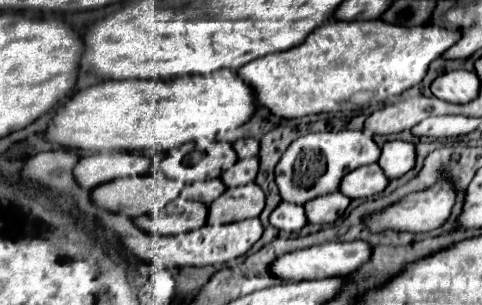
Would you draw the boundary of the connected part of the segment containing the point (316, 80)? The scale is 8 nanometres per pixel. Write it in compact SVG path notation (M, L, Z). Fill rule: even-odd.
M380 18L354 22L330 20L328 24L316 28L304 40L304 44L286 52L276 52L272 56L252 60L244 64L238 74L254 88L258 102L270 108L270 112L274 112L276 116L300 118L320 112L344 112L352 110L352 98L356 94L364 94L366 106L382 105L386 98L400 96L404 90L420 84L422 78L428 74L430 64L440 58L452 44L456 44L456 40L460 40L460 30L432 26L430 22L414 28L402 28L400 24L388 24Z

